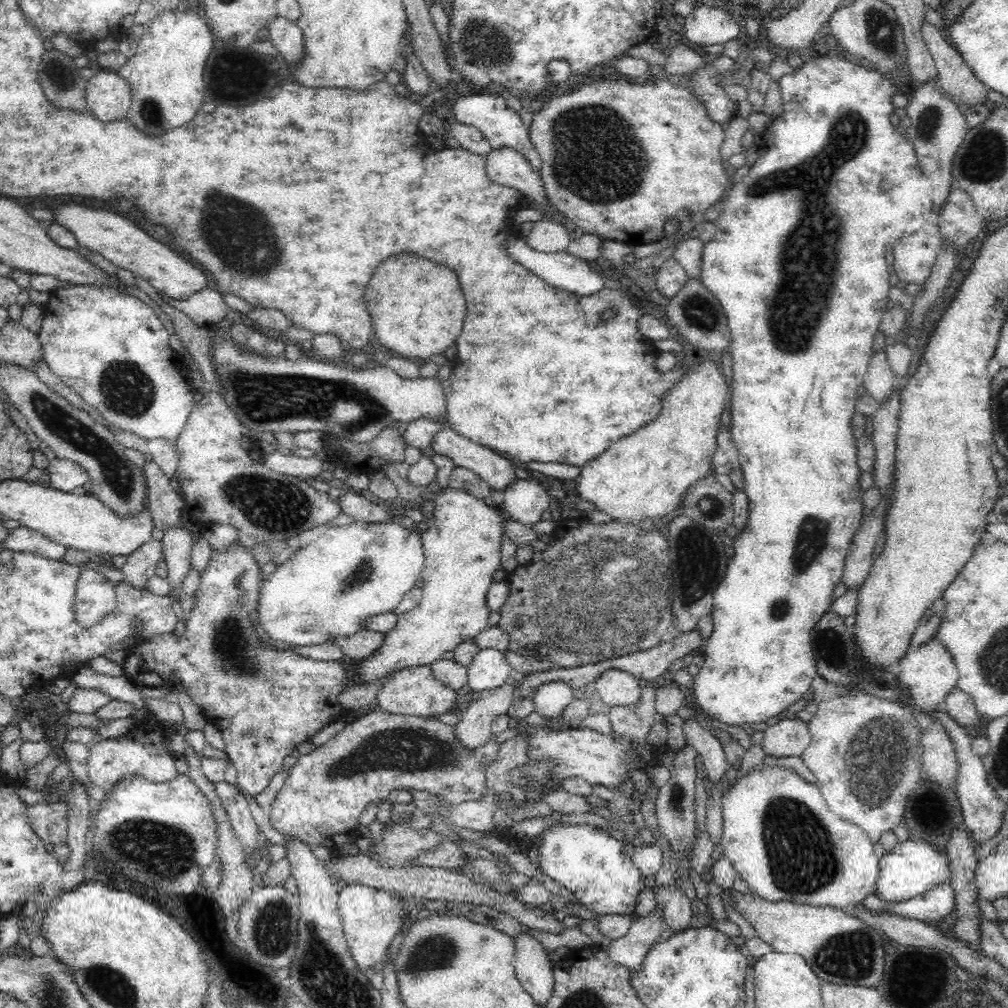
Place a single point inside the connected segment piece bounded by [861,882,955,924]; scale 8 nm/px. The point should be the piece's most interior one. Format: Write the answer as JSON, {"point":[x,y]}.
{"point":[931,906]}

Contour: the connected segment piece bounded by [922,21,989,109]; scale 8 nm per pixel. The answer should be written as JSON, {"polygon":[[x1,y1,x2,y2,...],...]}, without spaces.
{"polygon":[[925,21,922,35,936,64,939,84,950,98,963,109,984,104,989,88,976,79,961,54,948,45,946,34]]}

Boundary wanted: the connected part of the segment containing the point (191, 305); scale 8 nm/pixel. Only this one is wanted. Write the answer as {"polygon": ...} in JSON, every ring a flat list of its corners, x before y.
{"polygon":[[214,290,196,292,196,294,192,294,186,300,176,300,166,296,166,294,157,293,164,302,169,305,170,302,174,302,173,307,187,314,188,317,193,318,193,321,197,323,211,322,214,324,232,316,227,309,226,303,222,300,222,294,214,292]]}

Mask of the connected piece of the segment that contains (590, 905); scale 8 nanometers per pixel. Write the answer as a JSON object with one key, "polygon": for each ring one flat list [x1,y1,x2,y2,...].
{"polygon":[[592,824,556,825,540,837,538,866,556,884,570,890,590,915,633,912,636,899,644,889,644,877,618,841,604,829]]}

